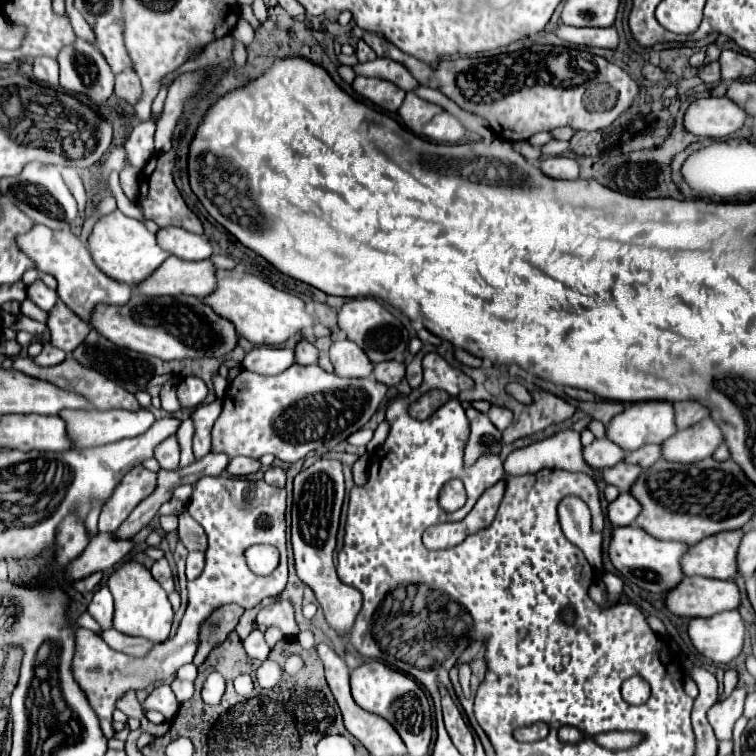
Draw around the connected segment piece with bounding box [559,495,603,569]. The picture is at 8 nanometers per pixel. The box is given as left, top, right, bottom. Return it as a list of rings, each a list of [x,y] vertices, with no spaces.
[[[567,495],[559,503],[559,523],[565,537],[575,543],[595,569],[603,569],[601,543],[603,535],[591,527],[591,513],[587,503],[577,495]]]

